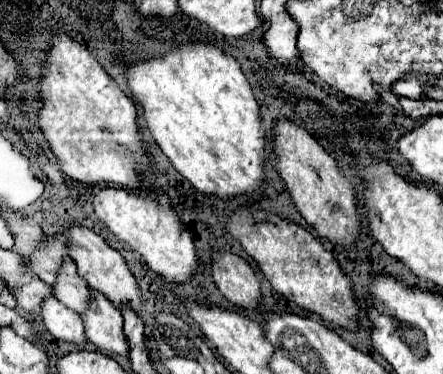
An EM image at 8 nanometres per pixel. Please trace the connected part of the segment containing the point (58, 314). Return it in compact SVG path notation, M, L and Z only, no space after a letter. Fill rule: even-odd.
M49 296L45 300L41 316L43 316L45 328L51 332L53 338L75 344L75 346L89 344L81 316L69 308L65 308L61 302L57 302L57 298Z

